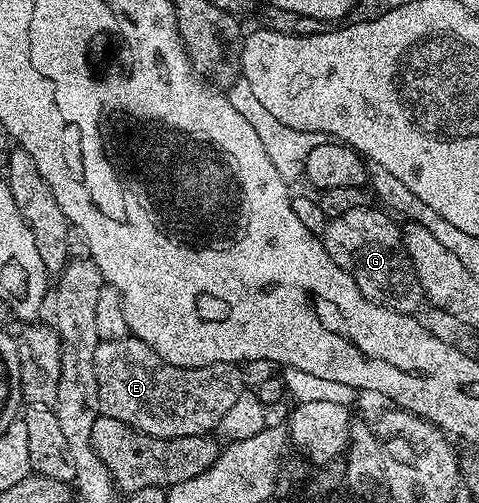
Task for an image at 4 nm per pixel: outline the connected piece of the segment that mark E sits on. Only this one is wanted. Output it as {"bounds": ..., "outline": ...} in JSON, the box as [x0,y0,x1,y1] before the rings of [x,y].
{"bounds":[94,336,246,438],"outline":[[[131,336],[100,341],[94,352],[101,415],[122,420],[122,424],[155,438],[185,438],[215,431],[222,416],[246,389],[240,370],[234,362],[219,362],[197,370],[171,366],[142,340]]]}

